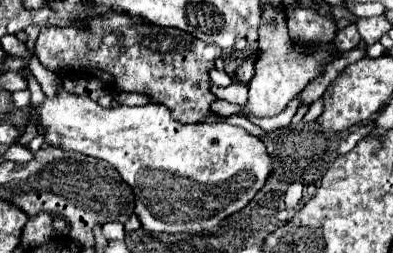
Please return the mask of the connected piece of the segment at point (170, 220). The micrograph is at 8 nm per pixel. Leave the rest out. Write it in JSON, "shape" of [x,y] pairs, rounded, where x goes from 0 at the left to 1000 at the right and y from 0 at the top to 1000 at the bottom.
{"shape":[[[163,348],[148,387],[112,395],[97,514],[117,522],[117,561],[163,593],[198,593],[219,617],[270,632],[326,719],[346,775],[346,830],[356,885],[377,917],[519,917],[550,901],[570,862],[621,822],[646,767],[672,735],[692,680],[692,640],[662,545],[646,545],[611,498],[590,490],[458,490],[438,474],[433,427],[417,411],[300,419],[260,427],[224,379],[193,379]]]}

